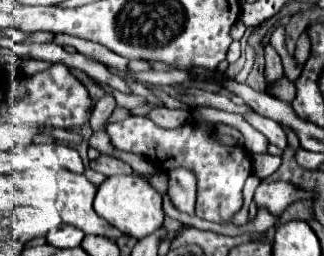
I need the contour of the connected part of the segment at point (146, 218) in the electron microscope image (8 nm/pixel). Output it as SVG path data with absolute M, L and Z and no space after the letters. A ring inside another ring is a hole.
M109 176L101 186L97 186L97 194L93 200L95 212L105 218L109 224L113 224L117 230L121 230L127 236L133 238L145 238L153 230L157 230L163 224L163 208L161 208L161 194L141 176Z

